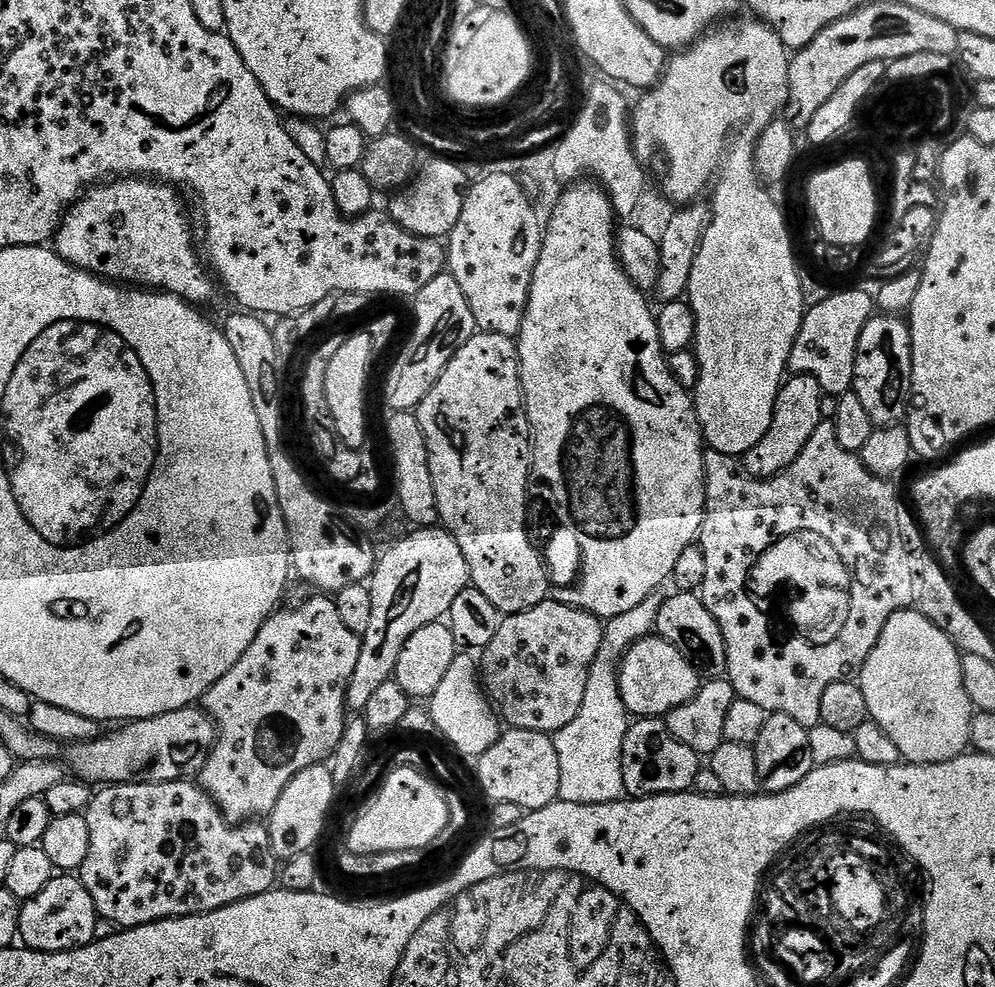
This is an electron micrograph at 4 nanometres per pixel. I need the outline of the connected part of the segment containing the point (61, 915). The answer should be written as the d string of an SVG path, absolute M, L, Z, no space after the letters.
M57 874L34 898L23 901L20 909L20 940L23 947L36 952L69 952L95 940L94 926L98 919L94 898L75 875Z

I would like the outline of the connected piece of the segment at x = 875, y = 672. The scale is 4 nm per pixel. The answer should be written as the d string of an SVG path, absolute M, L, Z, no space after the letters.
M915 610L895 612L882 626L882 638L878 646L870 650L863 668L858 673L858 683L862 694L866 694L866 706L871 720L878 722L882 730L892 739L901 757L910 764L937 764L950 762L965 755L970 748L970 722L974 709L970 694L962 682L962 653L956 644Z

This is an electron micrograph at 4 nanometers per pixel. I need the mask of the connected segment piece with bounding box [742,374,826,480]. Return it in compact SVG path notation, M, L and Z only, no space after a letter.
M789 375L774 402L774 418L770 422L770 430L766 430L762 442L758 442L742 457L743 471L755 480L768 480L779 472L785 472L794 458L802 454L814 430L818 430L820 421L825 419L824 400L826 393L817 380L809 376Z

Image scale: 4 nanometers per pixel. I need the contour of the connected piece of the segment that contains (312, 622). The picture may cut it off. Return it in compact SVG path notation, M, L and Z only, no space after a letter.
M324 594L312 595L316 596L297 608L285 607L272 615L258 630L258 638L250 642L250 650L238 658L234 670L214 682L202 701L204 711L216 723L217 737L198 784L233 826L271 816L290 781L302 770L325 763L342 741L348 687L354 678L354 666L358 666L361 637L346 630L335 599Z

